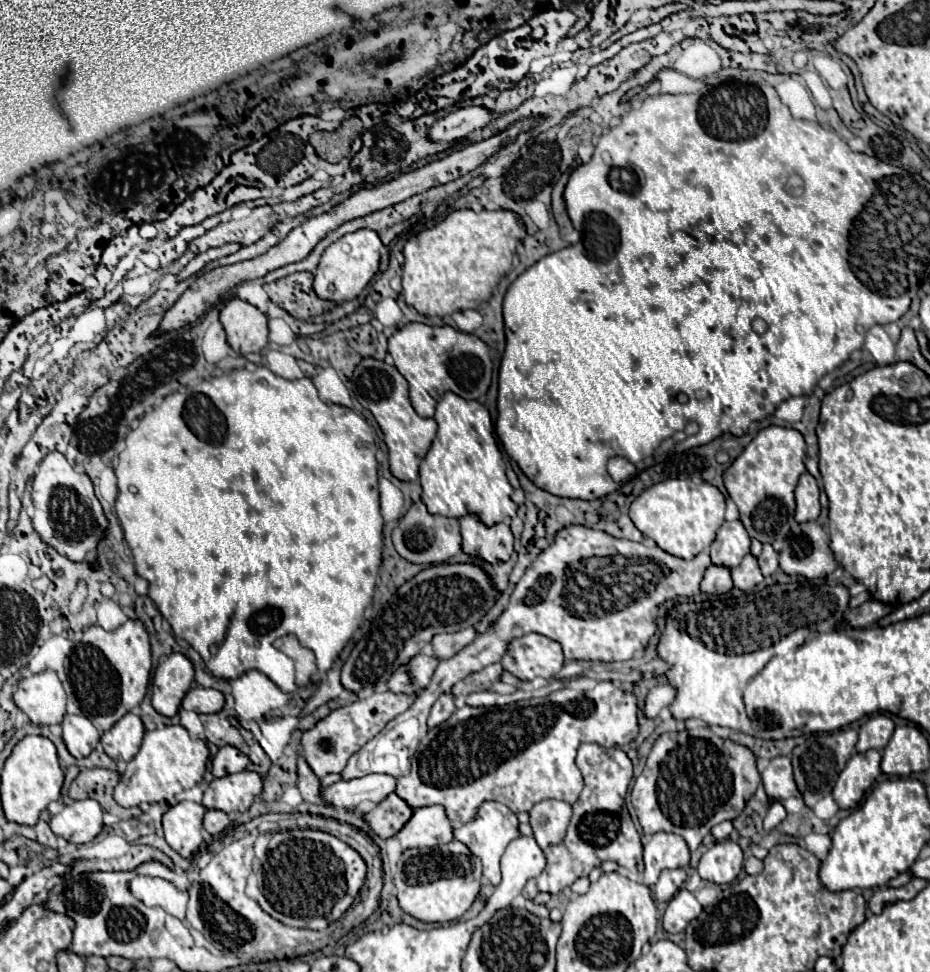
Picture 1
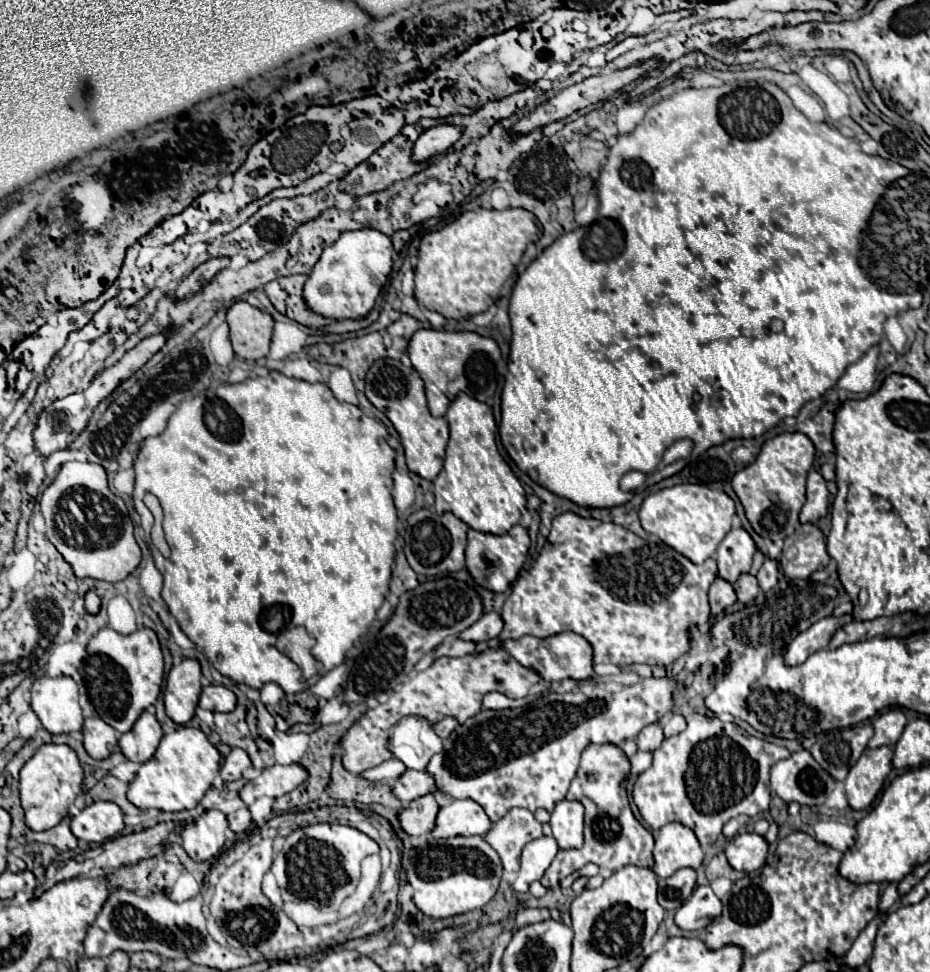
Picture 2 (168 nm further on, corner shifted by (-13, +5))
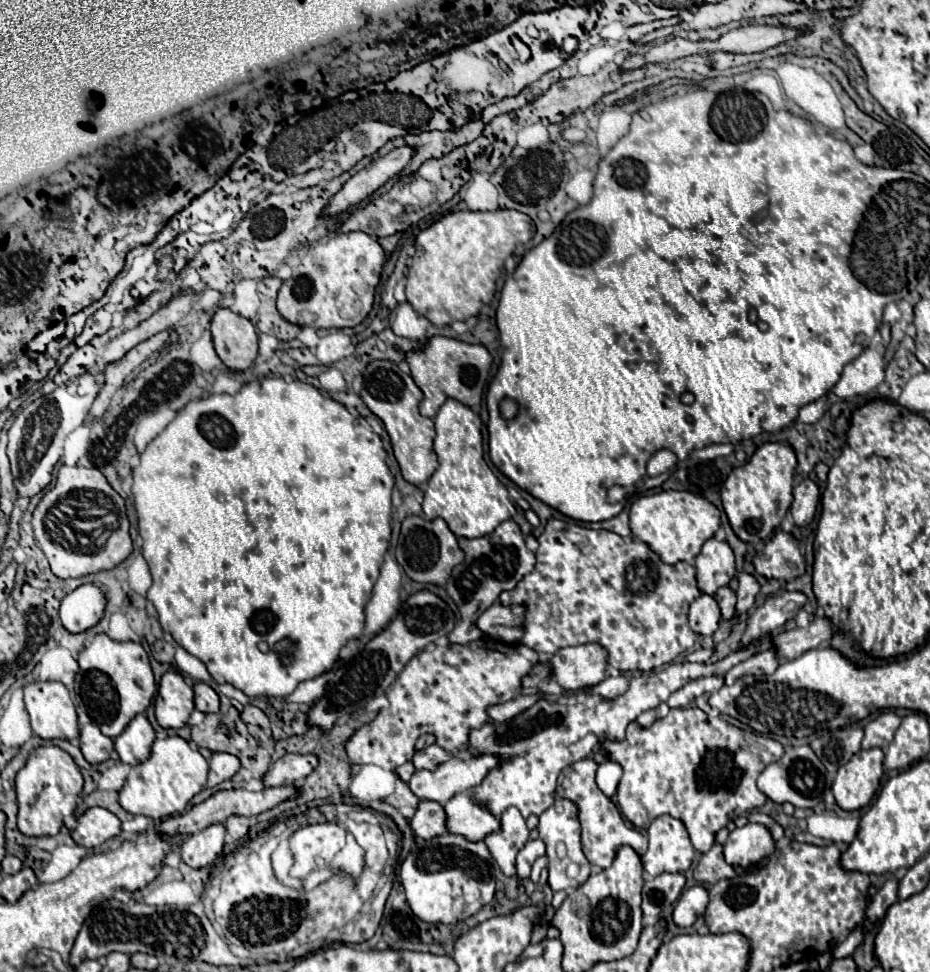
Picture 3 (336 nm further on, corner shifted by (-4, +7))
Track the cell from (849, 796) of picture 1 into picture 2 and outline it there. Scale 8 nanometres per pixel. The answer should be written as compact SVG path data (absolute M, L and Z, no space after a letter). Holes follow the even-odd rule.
M889 746L875 750L867 748L849 770L849 776L845 778L845 792L853 810L865 810L871 806L893 768L892 758L893 750Z

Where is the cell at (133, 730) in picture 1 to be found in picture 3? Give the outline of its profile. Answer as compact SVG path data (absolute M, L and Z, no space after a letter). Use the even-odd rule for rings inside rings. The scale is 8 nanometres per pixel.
M138 714L126 730L114 740L116 752L124 764L140 764L148 760L150 748L154 742L154 728L146 720L144 714Z

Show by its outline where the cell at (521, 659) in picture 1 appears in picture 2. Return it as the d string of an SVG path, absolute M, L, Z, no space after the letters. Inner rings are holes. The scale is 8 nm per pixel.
M561 632L553 634L547 638L537 638L537 636L525 636L519 640L509 640L505 642L505 650L525 668L537 672L543 680L547 682L561 682L565 678L575 678L575 680L585 680L593 676L593 666L591 666L591 650L589 642L573 632Z

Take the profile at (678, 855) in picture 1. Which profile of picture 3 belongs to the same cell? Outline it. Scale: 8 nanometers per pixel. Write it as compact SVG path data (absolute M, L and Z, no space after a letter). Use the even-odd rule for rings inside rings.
M668 814L658 816L648 828L648 850L642 856L650 876L662 872L686 872L694 860L694 848L682 820Z

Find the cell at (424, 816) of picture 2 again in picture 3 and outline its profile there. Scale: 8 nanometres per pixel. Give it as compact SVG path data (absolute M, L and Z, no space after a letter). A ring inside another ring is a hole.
M420 802L416 808L414 818L410 820L410 826L416 836L430 840L446 832L446 812L440 804L436 802Z

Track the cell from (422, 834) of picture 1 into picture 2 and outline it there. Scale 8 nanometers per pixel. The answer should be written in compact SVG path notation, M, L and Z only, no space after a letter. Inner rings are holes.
M455 800L439 808L433 838L453 838L453 836L483 836L491 822L483 808L473 800Z

